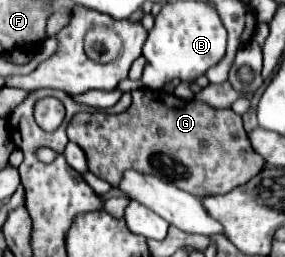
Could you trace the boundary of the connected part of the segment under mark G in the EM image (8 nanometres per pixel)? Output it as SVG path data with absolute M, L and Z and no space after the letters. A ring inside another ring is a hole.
M159 89L131 91L131 97L133 97L133 103L125 113L119 113L119 115L101 113L99 125L97 125L97 111L75 113L67 125L67 137L69 141L77 143L85 151L89 171L105 179L109 185L119 185L123 179L123 173L129 169L135 169L139 173L155 175L167 183L173 183L183 191L197 195L199 199L205 199L209 195L223 195L239 185L245 185L263 169L263 159L253 151L251 141L243 129L241 115L237 115L233 109L219 111L195 99L189 99L189 101L177 99L175 95ZM199 155L201 155L201 187L199 187Z

